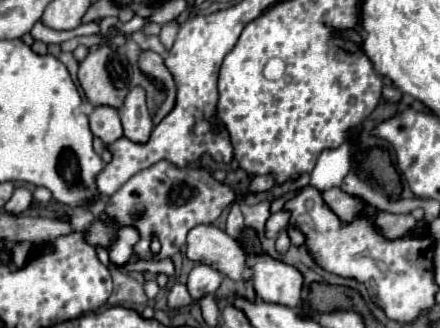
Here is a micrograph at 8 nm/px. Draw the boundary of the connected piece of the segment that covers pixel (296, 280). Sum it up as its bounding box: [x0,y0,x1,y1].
[252,256,304,308]

